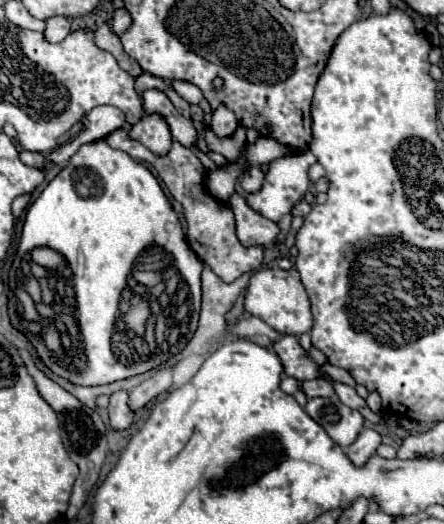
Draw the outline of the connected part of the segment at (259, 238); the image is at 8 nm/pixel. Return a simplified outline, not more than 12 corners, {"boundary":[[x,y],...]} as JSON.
{"boundary":[[237,192],[235,212],[243,246],[275,246],[279,226],[249,208]]}

